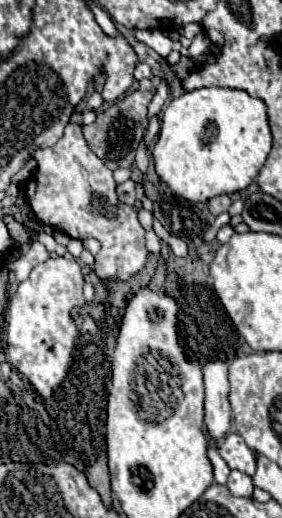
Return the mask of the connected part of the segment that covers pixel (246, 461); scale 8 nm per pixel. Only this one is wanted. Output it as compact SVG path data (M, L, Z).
M228 434L218 452L230 468L240 470L248 476L254 476L254 472L256 472L256 454L246 446L246 442L240 434Z

